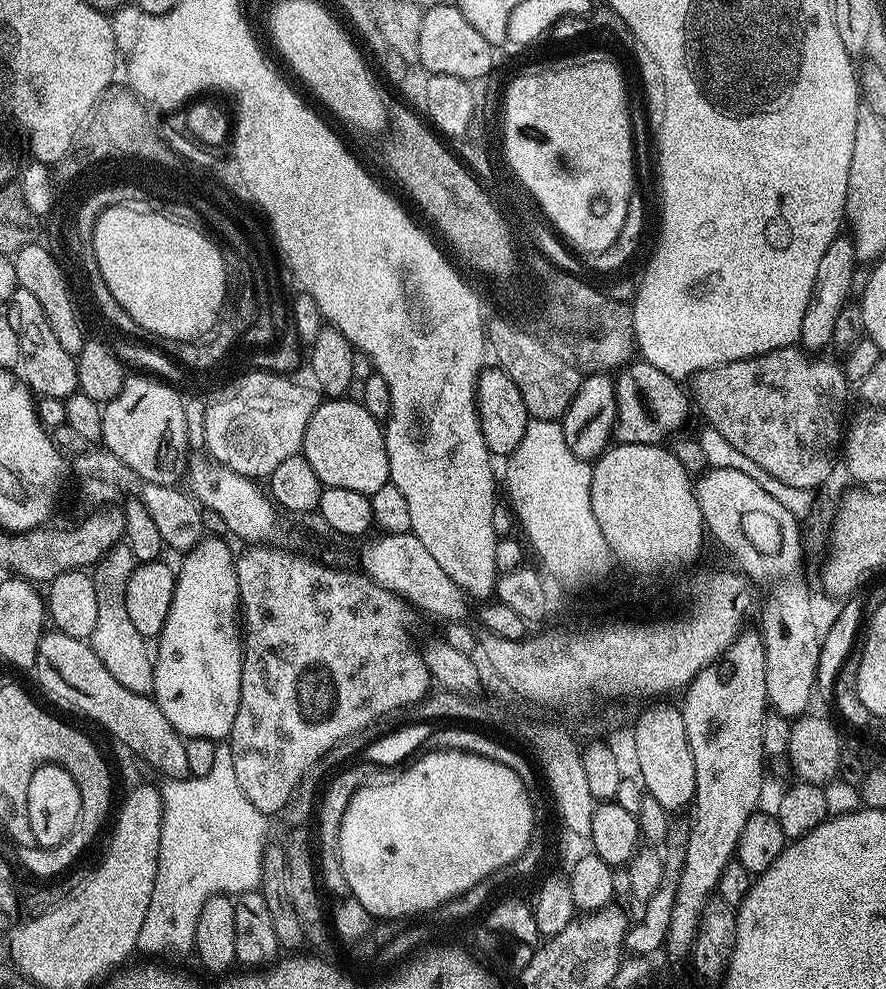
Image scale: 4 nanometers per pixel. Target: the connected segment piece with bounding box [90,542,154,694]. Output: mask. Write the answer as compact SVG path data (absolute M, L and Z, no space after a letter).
M121 542L104 555L104 559L94 568L96 593L98 594L98 623L94 625L94 634L90 637L90 643L94 654L126 686L126 690L135 692L151 693L154 686L154 652L149 641L138 634L138 629L130 622L126 614L126 602L124 591L128 575L136 567L138 561L132 556L131 547Z

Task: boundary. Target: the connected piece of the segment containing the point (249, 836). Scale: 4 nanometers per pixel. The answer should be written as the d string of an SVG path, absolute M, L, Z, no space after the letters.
M228 742L217 743L214 767L210 774L168 778L163 783L159 785L164 809L162 834L158 842L158 870L154 878L154 894L150 894L150 910L146 910L146 918L142 918L142 930L138 930L136 946L148 958L169 956L176 960L179 956L193 955L196 946L194 930L198 926L198 913L206 903L206 898L259 889L269 817L257 810L246 794L242 794L242 786L238 786L238 778L234 774L232 746Z

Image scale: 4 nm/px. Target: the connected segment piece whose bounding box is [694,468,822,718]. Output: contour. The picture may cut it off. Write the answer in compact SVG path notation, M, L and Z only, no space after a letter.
M708 468L699 473L695 477L694 487L696 489L696 497L698 498L698 506L704 515L704 522L709 533L716 535L716 540L724 548L733 548L736 551L736 556L740 560L760 560L756 564L756 572L754 576L761 584L768 584L768 597L763 597L762 606L764 602L764 610L760 616L762 620L761 626L758 626L758 631L764 637L764 653L766 654L766 690L768 691L769 705L775 711L780 712L783 716L789 718L799 718L809 711L808 703L811 702L812 696L814 698L814 689L816 688L816 667L818 666L819 650L821 644L822 632L819 628L816 629L812 625L812 596L808 593L808 586L803 578L796 573L796 560L800 560L804 556L804 540L800 537L800 528L802 528L801 521L794 518L794 514L790 514L790 510L785 510L778 501L770 498L770 494L766 494L766 490L762 490L762 486L758 486L754 482L754 478L747 477L746 474L739 473L738 470L722 470L721 468Z

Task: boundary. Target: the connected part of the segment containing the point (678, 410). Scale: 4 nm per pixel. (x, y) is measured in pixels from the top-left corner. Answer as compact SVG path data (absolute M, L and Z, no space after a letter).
M640 358L619 369L615 373L614 383L616 385L614 436L619 443L660 444L683 429L680 427L688 420L690 396L681 381L670 378L670 374L662 374L658 366L648 364Z

